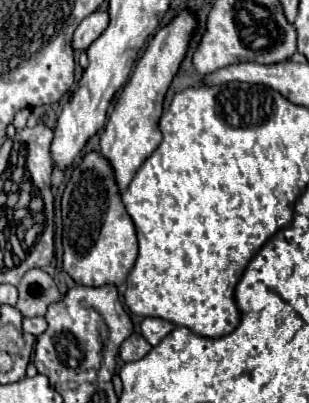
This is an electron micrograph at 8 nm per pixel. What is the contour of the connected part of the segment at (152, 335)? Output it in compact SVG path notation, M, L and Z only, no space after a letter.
M146 317L142 321L142 335L150 345L158 345L172 329L174 329L174 325L170 321L164 321L164 319Z

